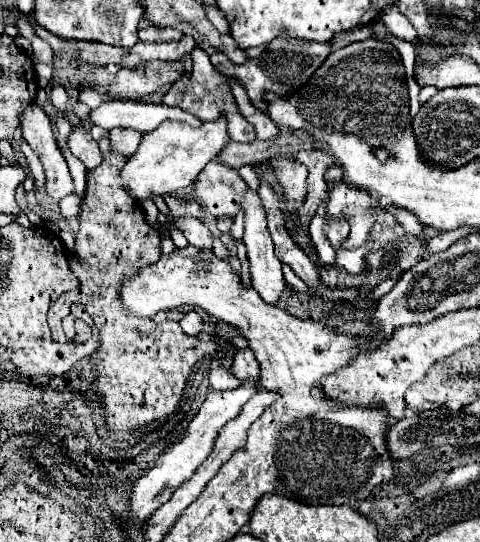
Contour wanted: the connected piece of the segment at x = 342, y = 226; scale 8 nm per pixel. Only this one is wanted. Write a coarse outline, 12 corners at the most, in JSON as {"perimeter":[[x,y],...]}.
{"perimeter":[[346,218],[324,224],[332,248],[340,248],[350,234]]}

